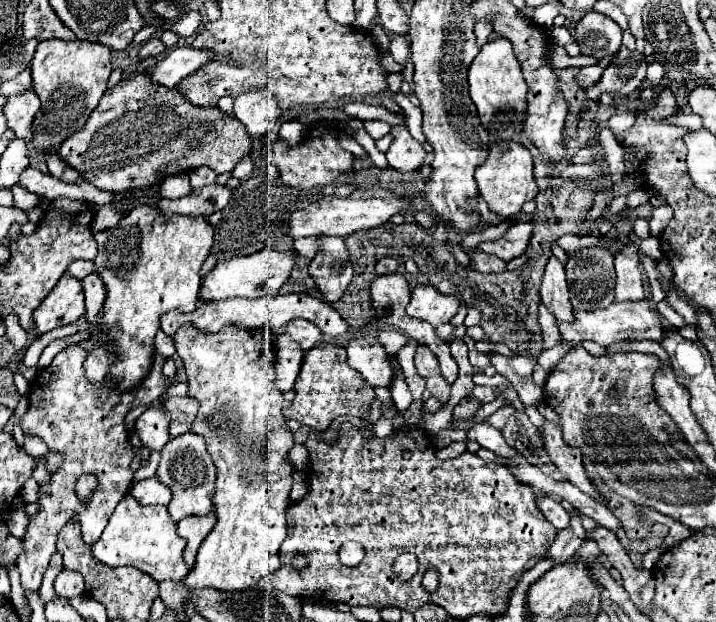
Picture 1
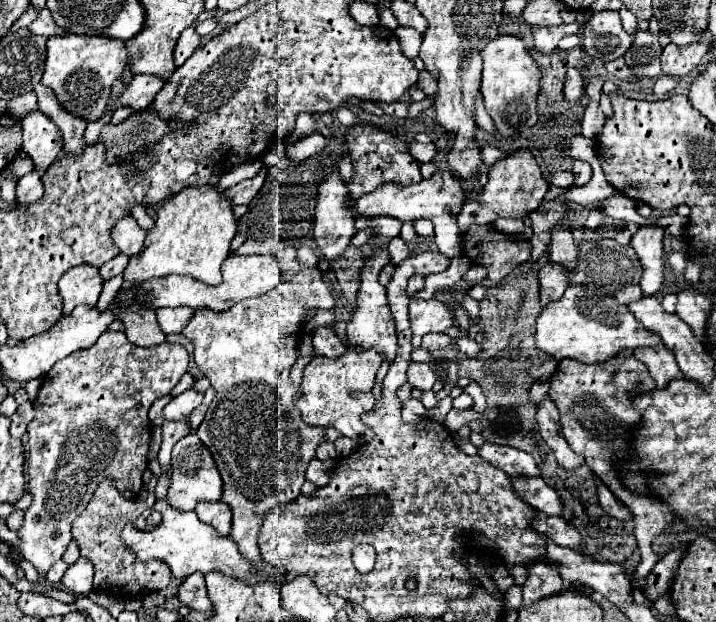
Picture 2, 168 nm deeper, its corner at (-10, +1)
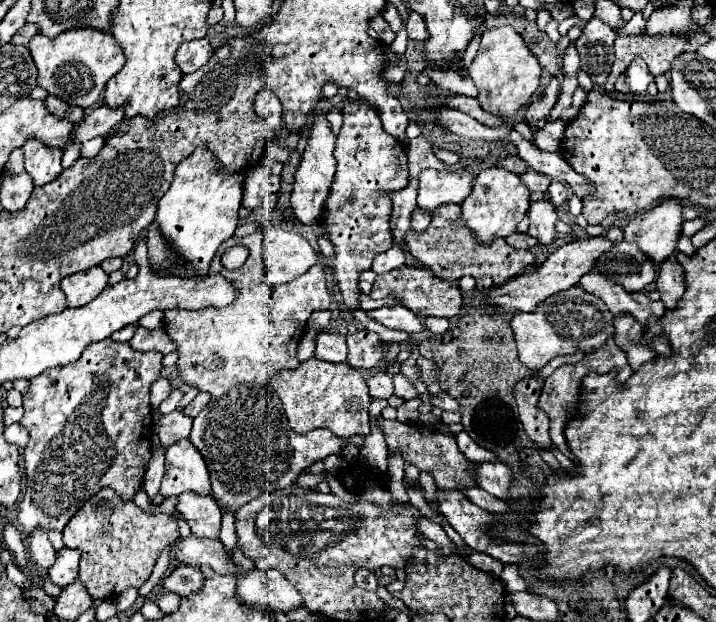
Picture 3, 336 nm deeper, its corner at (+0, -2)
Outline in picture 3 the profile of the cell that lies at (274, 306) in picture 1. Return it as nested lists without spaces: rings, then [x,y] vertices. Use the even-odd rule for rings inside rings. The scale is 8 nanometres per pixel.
[[[153,310],[153,312],[145,314],[145,316],[139,320],[139,326],[149,328],[149,330],[153,330],[153,328],[163,328],[163,312],[161,312],[161,310]]]

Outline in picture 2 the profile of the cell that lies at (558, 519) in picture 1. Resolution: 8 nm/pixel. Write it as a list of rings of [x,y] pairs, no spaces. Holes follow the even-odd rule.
[[[511,477],[511,485],[515,493],[533,509],[547,515],[561,515],[563,503],[559,495],[541,477]]]

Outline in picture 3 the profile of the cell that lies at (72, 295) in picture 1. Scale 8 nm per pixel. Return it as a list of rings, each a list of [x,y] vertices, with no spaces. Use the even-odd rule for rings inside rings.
[[[99,266],[65,276],[61,280],[61,290],[65,292],[69,308],[89,304],[105,286],[107,286],[107,274]]]

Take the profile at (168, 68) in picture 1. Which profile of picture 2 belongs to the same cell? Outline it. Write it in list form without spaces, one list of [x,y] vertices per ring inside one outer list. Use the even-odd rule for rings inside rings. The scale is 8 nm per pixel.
[[[137,75],[129,83],[129,87],[123,91],[123,95],[115,101],[111,111],[119,109],[119,107],[131,107],[133,111],[143,111],[145,107],[149,107],[153,103],[153,99],[161,91],[161,87],[163,87],[163,81],[159,77]]]

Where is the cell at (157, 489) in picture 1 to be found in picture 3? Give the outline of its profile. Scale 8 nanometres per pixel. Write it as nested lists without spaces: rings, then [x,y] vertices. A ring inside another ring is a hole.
[[[181,410],[165,414],[165,416],[157,416],[155,418],[155,434],[161,440],[163,448],[169,448],[173,442],[181,440],[183,436],[189,436],[191,432],[191,418],[185,416]]]

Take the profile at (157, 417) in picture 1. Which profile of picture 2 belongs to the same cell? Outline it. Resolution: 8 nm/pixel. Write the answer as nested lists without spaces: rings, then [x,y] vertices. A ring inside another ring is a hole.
[[[189,389],[177,397],[173,397],[167,405],[165,405],[165,419],[169,421],[179,421],[179,419],[187,419],[189,413],[203,401],[203,395]]]

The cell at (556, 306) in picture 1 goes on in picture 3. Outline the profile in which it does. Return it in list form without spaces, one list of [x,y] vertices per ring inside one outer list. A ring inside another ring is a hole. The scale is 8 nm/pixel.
[[[533,200],[531,202],[531,208],[529,208],[529,232],[531,236],[535,236],[539,240],[539,244],[545,244],[545,246],[551,246],[555,240],[557,240],[557,230],[555,230],[555,224],[557,224],[557,212],[555,212],[555,206],[549,202],[549,200]]]

